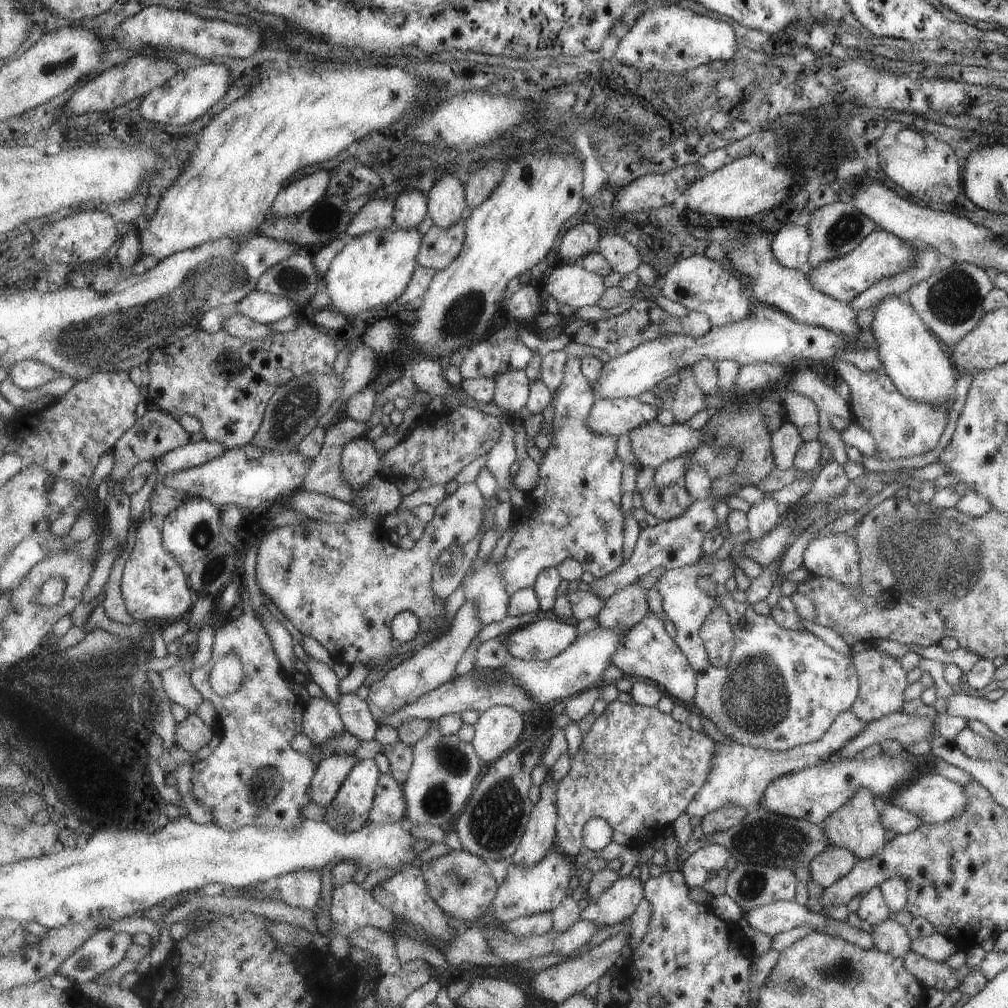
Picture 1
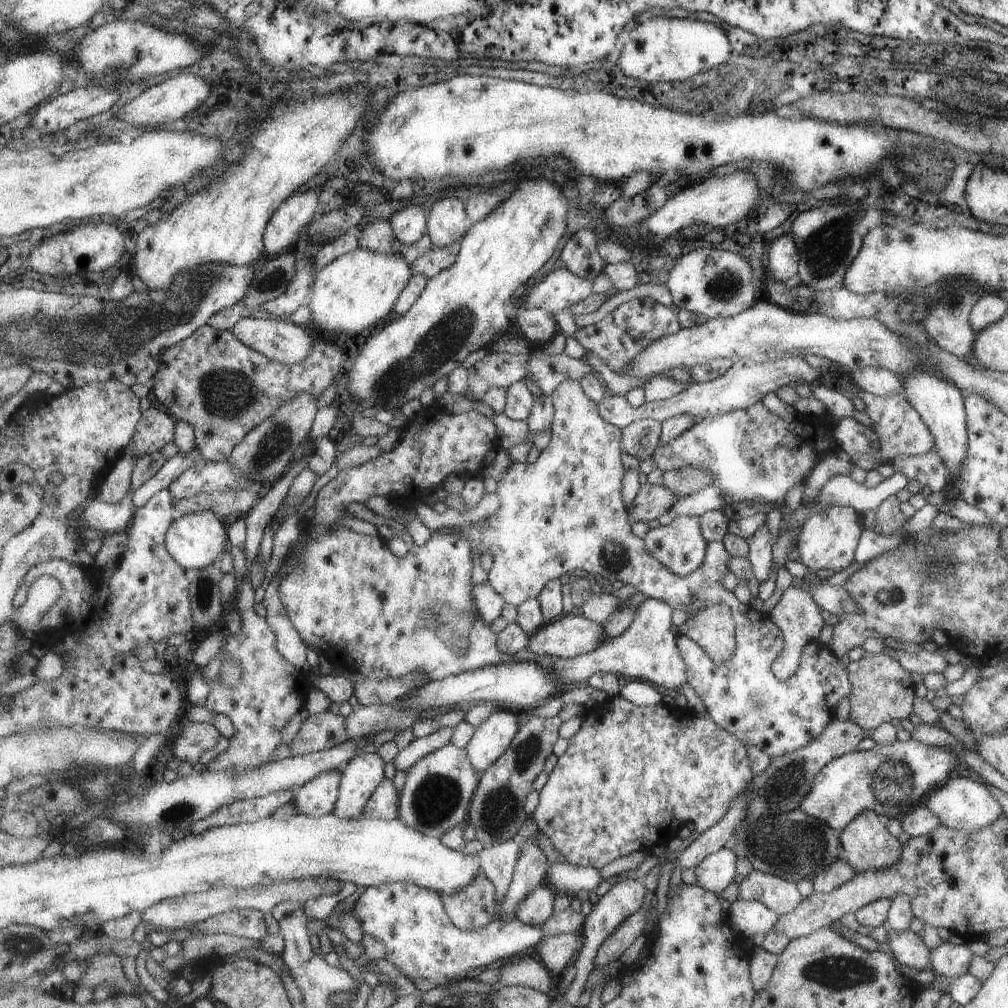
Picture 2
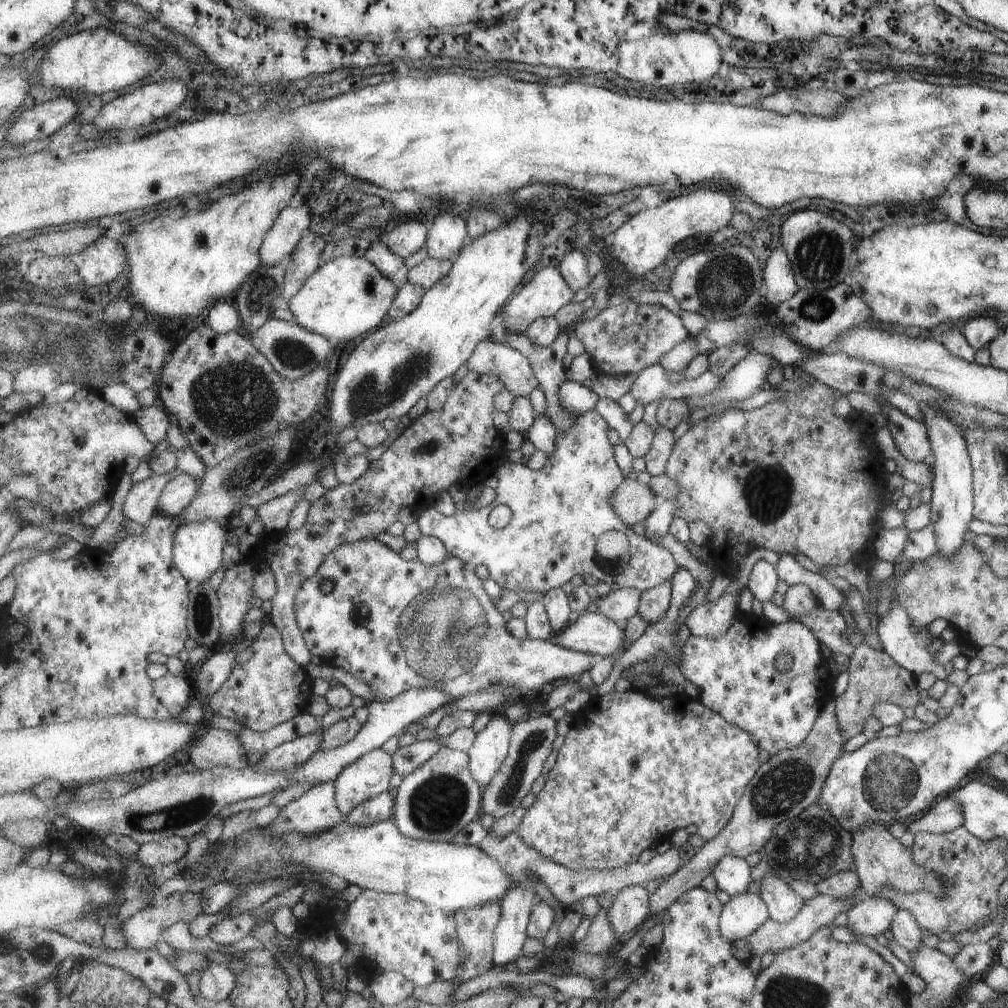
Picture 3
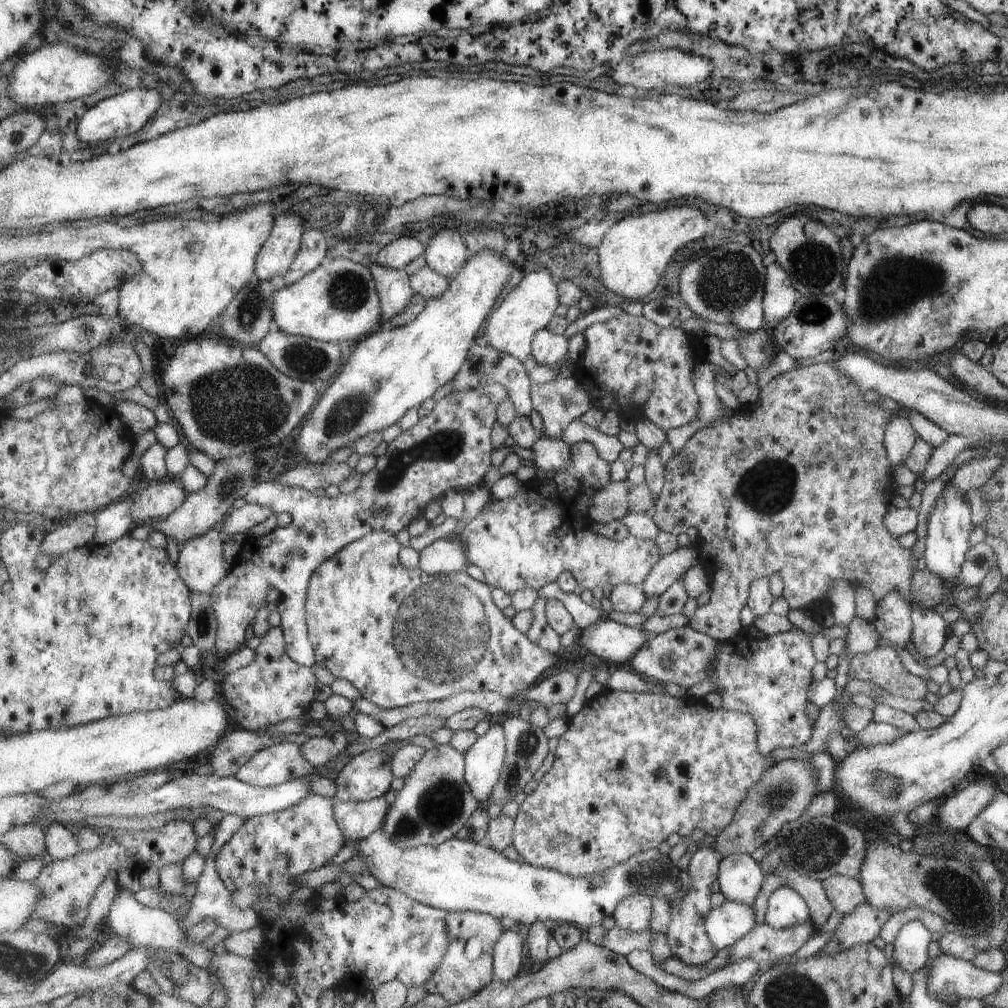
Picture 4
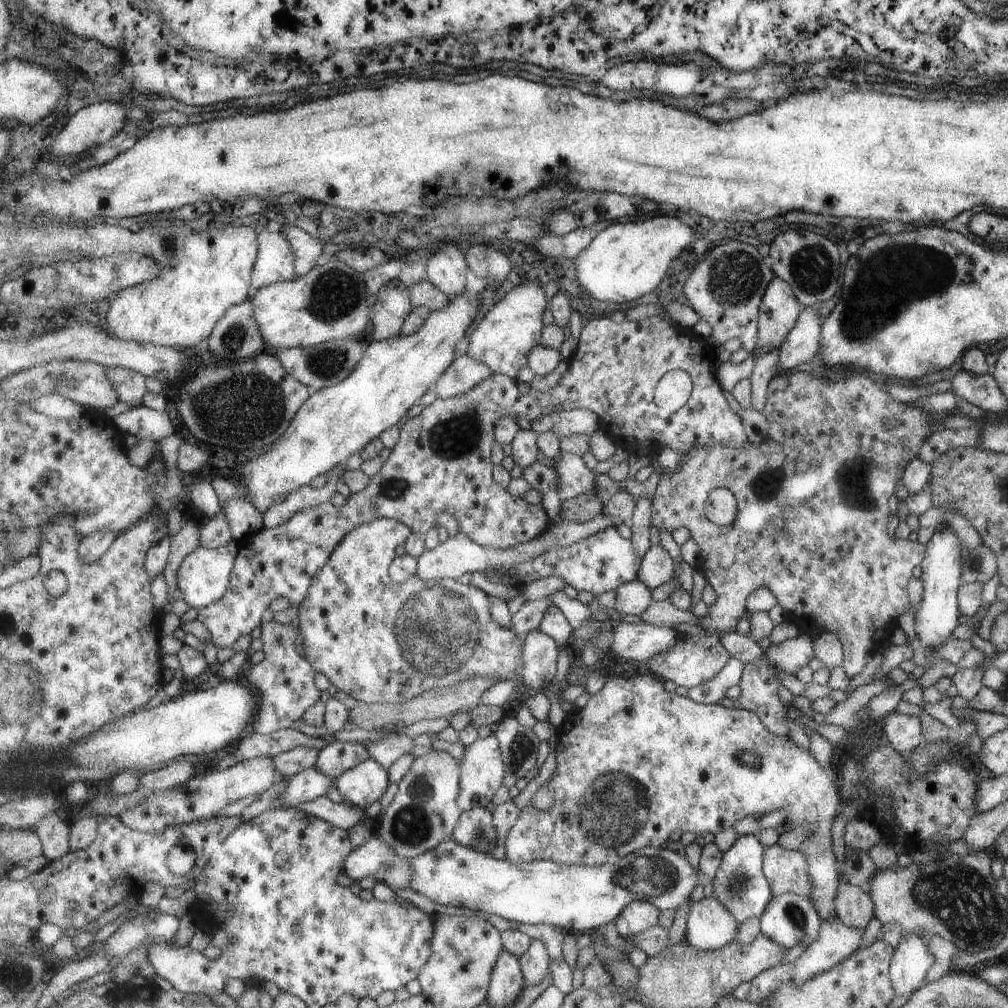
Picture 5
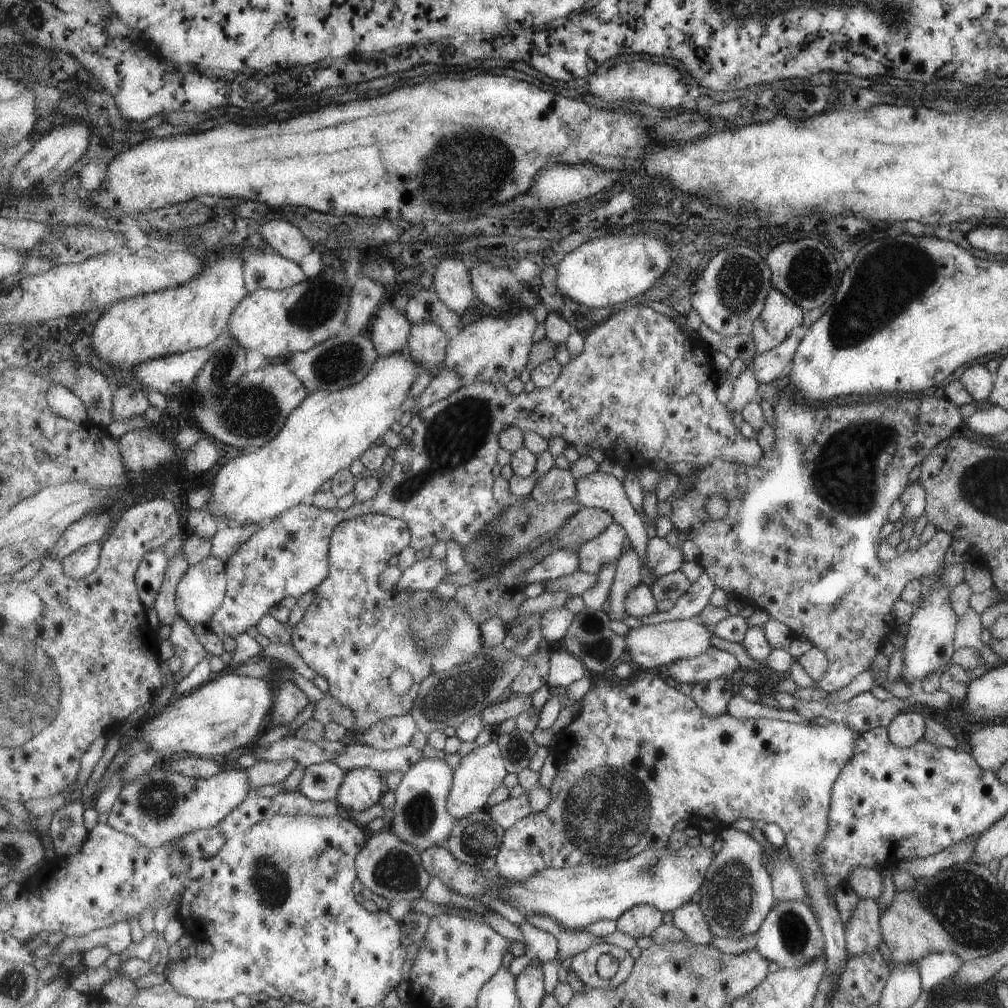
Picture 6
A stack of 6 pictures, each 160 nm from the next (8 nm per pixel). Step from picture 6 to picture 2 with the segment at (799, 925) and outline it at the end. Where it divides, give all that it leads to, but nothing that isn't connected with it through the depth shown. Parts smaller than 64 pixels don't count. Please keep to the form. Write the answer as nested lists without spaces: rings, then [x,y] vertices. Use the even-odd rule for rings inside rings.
[[[753,869],[739,883],[738,898],[759,901],[779,915],[787,914],[801,902],[793,881]]]

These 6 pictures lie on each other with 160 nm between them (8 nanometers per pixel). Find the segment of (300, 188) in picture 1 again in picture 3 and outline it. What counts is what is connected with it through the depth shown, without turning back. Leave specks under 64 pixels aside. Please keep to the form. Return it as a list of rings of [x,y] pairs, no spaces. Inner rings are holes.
[[[307,204],[300,207],[289,205],[281,212],[276,224],[265,235],[260,250],[263,264],[275,267],[288,261],[300,244],[303,232],[309,230],[312,224],[311,212]]]

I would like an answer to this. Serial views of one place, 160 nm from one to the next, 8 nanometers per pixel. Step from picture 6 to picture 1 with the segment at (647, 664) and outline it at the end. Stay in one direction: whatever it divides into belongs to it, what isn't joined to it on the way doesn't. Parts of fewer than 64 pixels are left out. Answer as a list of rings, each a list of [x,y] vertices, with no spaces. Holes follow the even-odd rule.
[[[551,618],[512,630],[507,639],[511,657],[526,661],[546,661],[565,652],[580,637],[573,624]]]

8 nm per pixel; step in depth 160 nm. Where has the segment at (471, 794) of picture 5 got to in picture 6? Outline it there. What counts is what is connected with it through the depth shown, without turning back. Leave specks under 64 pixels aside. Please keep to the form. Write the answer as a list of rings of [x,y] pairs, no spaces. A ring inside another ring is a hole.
[[[490,740],[486,745],[475,747],[465,755],[455,768],[454,783],[448,796],[449,812],[458,820],[488,808],[491,794],[503,784],[508,773],[505,757],[497,740]]]

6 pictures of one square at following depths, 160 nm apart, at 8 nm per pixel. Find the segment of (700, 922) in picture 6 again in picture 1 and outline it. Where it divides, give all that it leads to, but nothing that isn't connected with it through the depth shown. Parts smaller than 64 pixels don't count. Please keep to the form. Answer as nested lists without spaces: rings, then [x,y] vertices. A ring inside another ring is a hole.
[[[780,900],[768,905],[761,905],[743,912],[743,915],[751,928],[763,932],[763,934],[769,934],[771,937],[794,926],[804,924],[815,930],[829,921],[833,921],[819,912],[809,911],[805,905],[799,905],[794,900]]]

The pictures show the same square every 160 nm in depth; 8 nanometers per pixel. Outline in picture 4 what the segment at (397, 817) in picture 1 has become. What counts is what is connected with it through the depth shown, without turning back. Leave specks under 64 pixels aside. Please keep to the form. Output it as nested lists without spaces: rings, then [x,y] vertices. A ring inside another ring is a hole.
[[[383,795],[370,801],[343,802],[337,799],[334,811],[345,838],[362,841],[384,826],[390,808]]]

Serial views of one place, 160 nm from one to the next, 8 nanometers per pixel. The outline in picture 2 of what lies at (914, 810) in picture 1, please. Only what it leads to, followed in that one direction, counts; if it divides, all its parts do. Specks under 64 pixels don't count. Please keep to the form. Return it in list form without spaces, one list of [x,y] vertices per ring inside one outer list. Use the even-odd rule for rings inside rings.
[[[965,777],[949,779],[949,782],[945,782],[940,789],[934,790],[922,804],[929,812],[937,815],[943,827],[953,830],[963,829],[971,832],[992,823],[1001,816],[999,804],[987,794],[987,790],[979,786],[979,782],[973,782]]]

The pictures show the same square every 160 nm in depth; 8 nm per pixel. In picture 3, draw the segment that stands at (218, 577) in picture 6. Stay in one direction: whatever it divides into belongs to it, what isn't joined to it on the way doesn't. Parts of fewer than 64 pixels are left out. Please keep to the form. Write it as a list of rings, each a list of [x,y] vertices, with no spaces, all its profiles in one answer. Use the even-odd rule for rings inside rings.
[[[213,519],[179,525],[174,538],[174,559],[177,568],[191,584],[207,581],[224,565],[224,548],[229,544],[229,537],[226,524]]]

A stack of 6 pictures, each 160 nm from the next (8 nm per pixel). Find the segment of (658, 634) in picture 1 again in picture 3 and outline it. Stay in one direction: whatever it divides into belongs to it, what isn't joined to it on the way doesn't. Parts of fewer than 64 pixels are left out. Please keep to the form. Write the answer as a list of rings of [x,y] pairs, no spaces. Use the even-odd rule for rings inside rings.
[[[361,539],[326,554],[317,574],[301,585],[296,596],[296,617],[312,655],[343,669],[355,682],[369,683],[377,701],[391,701],[409,689],[443,686],[445,692],[458,699],[497,683],[513,685],[518,695],[523,695],[529,690],[541,691],[561,678],[576,680],[585,670],[591,670],[591,660],[595,664],[591,653],[565,648],[553,640],[521,640],[511,634],[509,620],[497,610],[476,569],[451,554],[436,565],[426,565],[418,558],[408,561],[379,540]],[[672,578],[661,584],[642,592],[639,614],[649,625],[658,623],[667,613],[672,605]]]

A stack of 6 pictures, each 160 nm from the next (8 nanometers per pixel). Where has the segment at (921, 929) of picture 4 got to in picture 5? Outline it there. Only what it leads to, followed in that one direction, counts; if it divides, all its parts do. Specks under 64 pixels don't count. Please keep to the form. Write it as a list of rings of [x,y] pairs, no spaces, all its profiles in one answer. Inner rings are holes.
[[[915,934],[905,936],[894,949],[888,967],[887,976],[889,984],[893,988],[893,994],[895,996],[907,996],[913,993],[925,983],[924,977],[933,972],[935,965],[934,957],[928,953],[926,943],[919,936],[915,936]]]

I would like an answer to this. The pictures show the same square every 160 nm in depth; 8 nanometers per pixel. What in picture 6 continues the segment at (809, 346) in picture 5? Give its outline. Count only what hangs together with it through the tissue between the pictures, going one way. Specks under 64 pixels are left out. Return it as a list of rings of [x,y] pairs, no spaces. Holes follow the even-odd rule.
[[[789,335],[783,342],[771,348],[771,350],[753,356],[747,361],[749,374],[760,383],[767,383],[775,378],[782,378],[785,371],[791,366],[792,356],[800,339],[795,335]]]

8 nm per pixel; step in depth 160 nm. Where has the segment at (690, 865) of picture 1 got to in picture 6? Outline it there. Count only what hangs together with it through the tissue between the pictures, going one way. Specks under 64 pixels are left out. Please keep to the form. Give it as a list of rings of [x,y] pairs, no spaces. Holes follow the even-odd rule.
[[[727,828],[721,830],[719,837],[723,840],[723,847],[716,854],[712,865],[707,871],[704,885],[700,888],[700,905],[710,924],[710,929],[717,937],[741,938],[749,933],[755,933],[768,912],[775,904],[776,897],[772,893],[772,879],[766,868],[763,866],[762,845],[755,842],[747,832]]]

